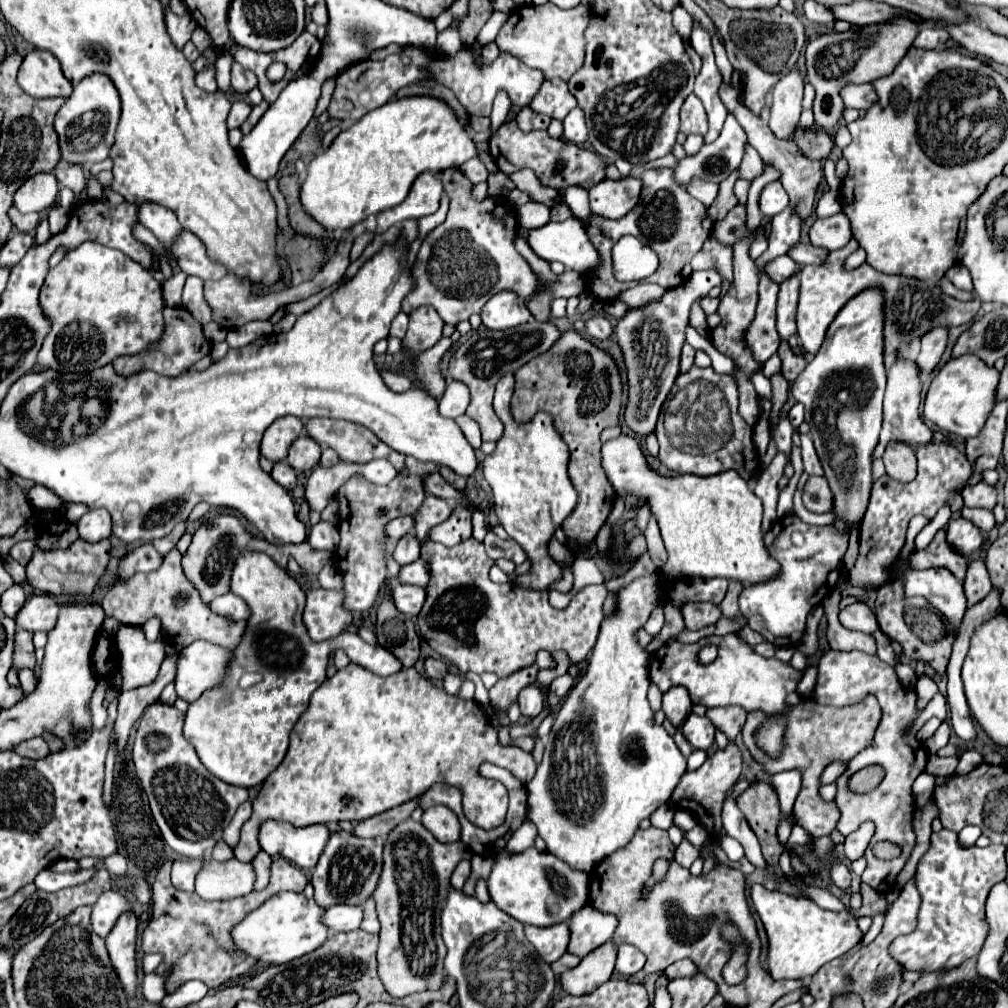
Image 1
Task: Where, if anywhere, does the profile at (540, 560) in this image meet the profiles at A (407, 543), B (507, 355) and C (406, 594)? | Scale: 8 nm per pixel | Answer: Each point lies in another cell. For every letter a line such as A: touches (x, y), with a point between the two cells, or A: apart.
A: apart
B: touches (494, 408)
C: apart

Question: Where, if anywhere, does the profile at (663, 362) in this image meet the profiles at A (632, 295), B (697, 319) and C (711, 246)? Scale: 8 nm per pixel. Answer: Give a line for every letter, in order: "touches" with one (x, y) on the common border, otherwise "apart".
A: touches (649, 301)
B: touches (690, 311)
C: touches (712, 269)

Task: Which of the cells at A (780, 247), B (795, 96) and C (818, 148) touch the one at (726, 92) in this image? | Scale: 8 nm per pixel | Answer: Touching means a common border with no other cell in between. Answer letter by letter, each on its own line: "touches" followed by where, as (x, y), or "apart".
A: touches (797, 212)
B: touches (774, 133)
C: touches (803, 153)

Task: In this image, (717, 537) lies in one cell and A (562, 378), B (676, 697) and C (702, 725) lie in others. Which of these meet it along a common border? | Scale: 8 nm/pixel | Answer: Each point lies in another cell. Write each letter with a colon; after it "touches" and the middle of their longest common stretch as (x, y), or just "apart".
A: touches (604, 470)
B: apart
C: apart

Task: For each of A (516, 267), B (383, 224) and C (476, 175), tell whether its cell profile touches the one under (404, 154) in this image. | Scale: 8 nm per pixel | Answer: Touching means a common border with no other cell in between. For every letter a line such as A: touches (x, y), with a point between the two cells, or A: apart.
A: touches (445, 169)
B: touches (407, 193)
C: touches (468, 160)

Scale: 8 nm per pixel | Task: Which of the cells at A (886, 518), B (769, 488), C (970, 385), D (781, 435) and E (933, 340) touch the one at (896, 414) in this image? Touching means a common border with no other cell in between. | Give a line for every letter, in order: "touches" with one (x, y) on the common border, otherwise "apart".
A: touches (924, 444)
B: apart
C: touches (921, 415)
D: apart
E: touches (919, 368)

